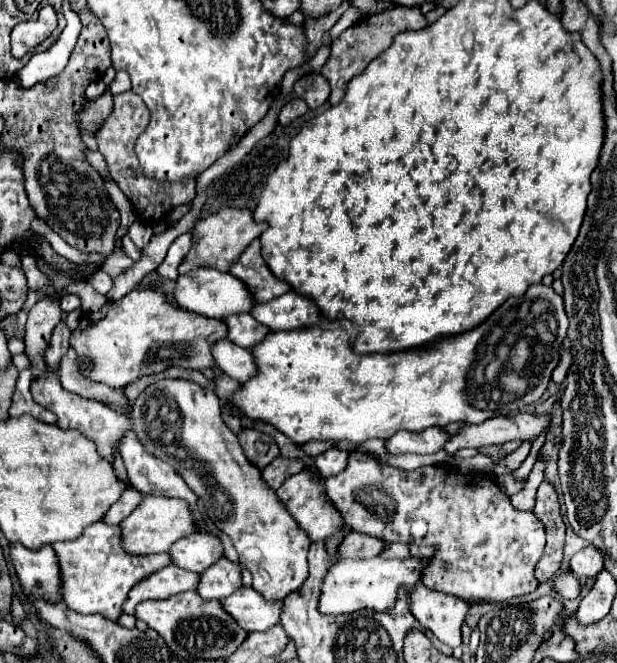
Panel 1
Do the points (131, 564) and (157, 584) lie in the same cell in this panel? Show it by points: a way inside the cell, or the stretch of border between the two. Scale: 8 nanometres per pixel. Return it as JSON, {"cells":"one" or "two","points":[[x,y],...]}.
{"cells":"two","points":[[124,613],[123,604],[127,603],[129,592],[139,582],[151,577],[151,574],[156,574],[159,570],[165,569],[172,563]]}

